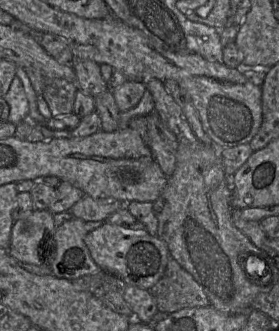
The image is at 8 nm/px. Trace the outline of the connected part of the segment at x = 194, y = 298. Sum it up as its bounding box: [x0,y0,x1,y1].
[149,256,210,314]

